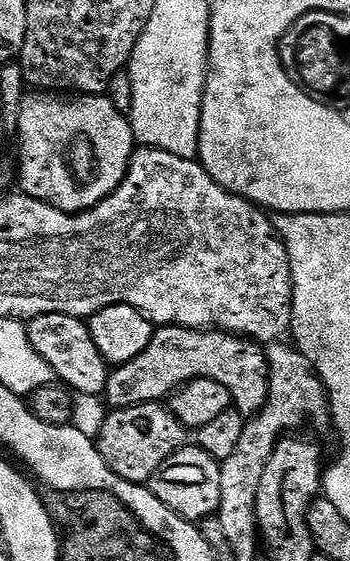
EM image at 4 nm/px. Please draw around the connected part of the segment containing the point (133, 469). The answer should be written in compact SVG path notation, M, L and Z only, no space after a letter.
M146 402L120 410L112 409L107 415L105 424L101 424L101 432L94 439L95 447L101 452L101 460L109 464L109 468L121 480L150 483L151 477L165 464L169 456L188 445L189 431L177 420L177 416L163 402Z

